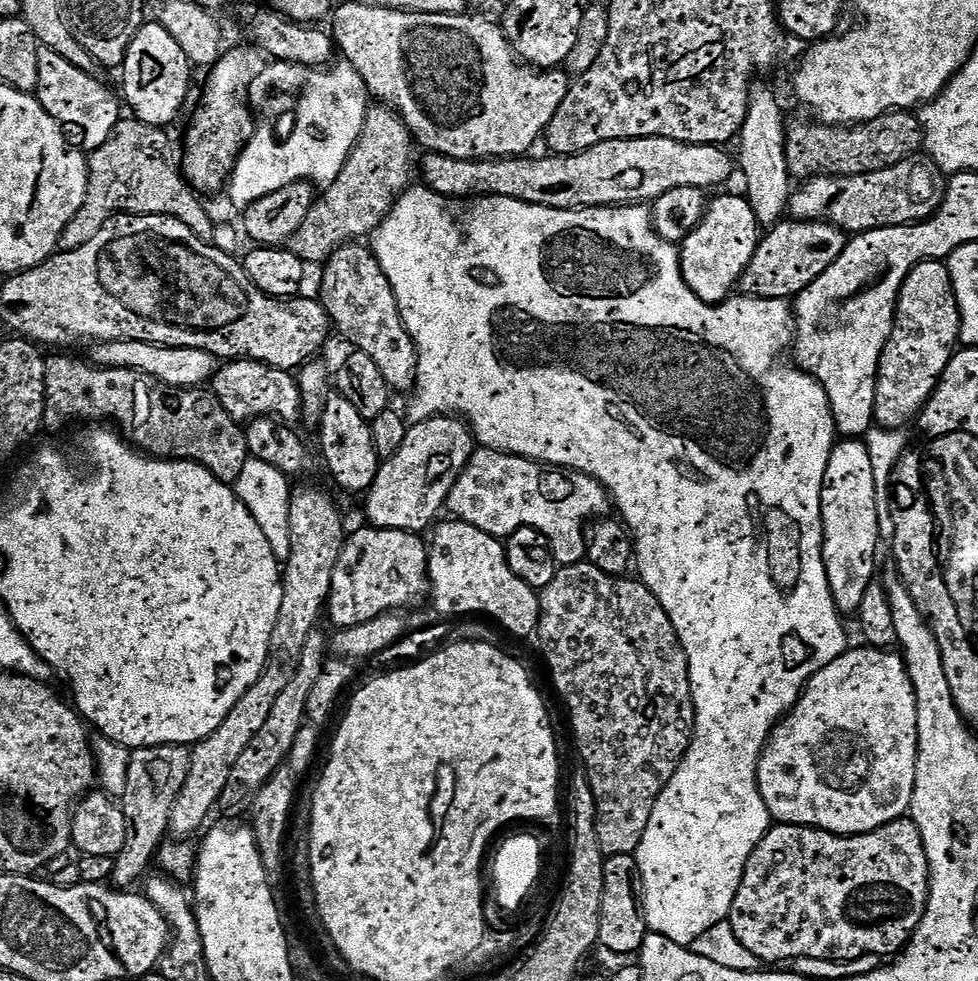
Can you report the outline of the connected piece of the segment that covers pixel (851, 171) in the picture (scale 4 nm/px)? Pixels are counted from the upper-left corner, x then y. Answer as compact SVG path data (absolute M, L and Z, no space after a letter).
M893 110L868 124L855 126L811 123L796 124L793 128L791 125L787 129L788 171L793 177L861 176L886 170L903 160L912 160L924 146L920 117L908 110Z

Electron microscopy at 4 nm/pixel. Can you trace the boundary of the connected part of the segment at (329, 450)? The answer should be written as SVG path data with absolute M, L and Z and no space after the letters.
M329 395L324 412L318 421L320 427L320 448L328 463L328 472L336 479L340 488L348 492L367 493L381 466L380 455L374 450L372 425L354 410L354 405L342 395Z

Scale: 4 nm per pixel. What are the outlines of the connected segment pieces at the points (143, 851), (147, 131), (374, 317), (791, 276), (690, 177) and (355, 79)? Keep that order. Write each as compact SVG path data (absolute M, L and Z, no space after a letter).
M187 745L138 748L132 752L127 788L122 797L124 817L127 820L127 840L124 851L115 857L111 887L129 891L140 878L149 873L149 866L159 853L161 844L169 833L172 808L186 784L191 764L191 749Z
M122 118L116 123L111 138L98 150L94 150L88 156L88 193L82 210L68 223L66 230L60 239L59 251L69 252L78 250L78 246L86 246L106 221L111 220L117 214L125 216L173 216L178 218L190 230L194 230L196 236L211 241L216 228L212 225L212 216L204 209L201 197L195 188L184 178L181 165L178 163L178 152L172 149L172 140L169 133L163 128L155 128L146 122L135 118Z
M360 242L344 244L323 265L324 277L320 280L320 293L318 299L328 311L329 321L349 340L355 351L374 358L374 366L382 370L382 378L386 378L389 389L393 393L411 393L416 386L416 371L418 370L418 354L416 343L410 338L406 326L402 322L402 314L398 310L398 298L382 270L382 266L376 261L376 255L371 247Z
M793 220L781 222L771 229L768 237L761 239L750 266L740 276L739 291L745 296L767 300L788 300L799 296L806 286L826 274L849 242L844 229L818 220Z
M647 136L646 138L638 138L637 140L611 140L610 142L602 142L598 146L594 146L585 152L579 152L573 156L558 156L555 154L544 154L541 160L532 160L533 158L489 158L487 160L455 160L449 156L438 156L435 154L425 155L424 160L424 180L423 183L432 191L437 192L439 196L445 198L456 198L452 196L468 196L472 198L479 197L483 194L489 196L505 196L511 200L521 200L527 204L537 204L538 206L546 206L547 208L607 208L609 206L644 206L649 202L654 202L662 194L666 194L675 188L702 188L711 190L719 184L724 184L732 176L732 168L734 172L734 160L724 153L723 147L715 144L683 144L677 140L670 138L662 138L661 136Z
M341 61L337 68L329 67L327 70L313 70L301 64L281 64L272 62L265 67L262 76L266 81L281 80L284 85L280 88L281 100L279 106L274 106L274 114L270 114L272 120L272 140L270 136L264 138L262 146L248 146L240 153L240 160L236 163L236 169L232 172L232 178L226 185L226 193L237 204L240 210L249 208L254 202L263 198L260 192L256 192L256 180L264 180L264 184L299 184L311 182L316 186L327 186L335 182L338 174L343 170L352 148L362 134L362 126L368 117L369 105L363 104L360 99L369 95L368 87L360 77L355 67L348 61Z

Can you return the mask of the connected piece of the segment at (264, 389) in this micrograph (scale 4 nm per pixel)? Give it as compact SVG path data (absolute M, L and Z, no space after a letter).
M233 360L217 369L210 386L213 395L222 402L223 409L239 424L263 418L275 418L286 424L301 421L301 390L292 372L266 366L256 360Z

